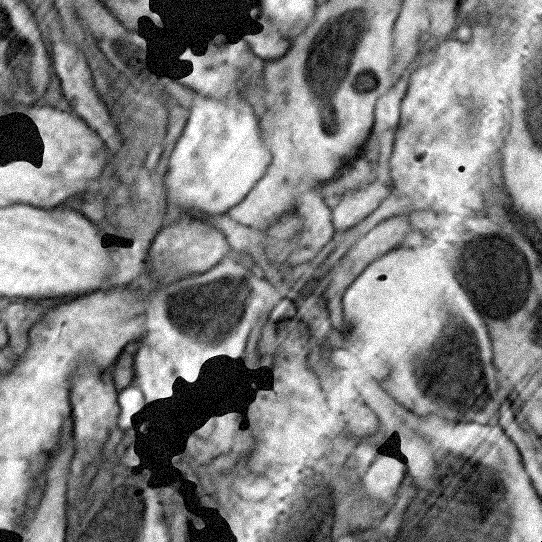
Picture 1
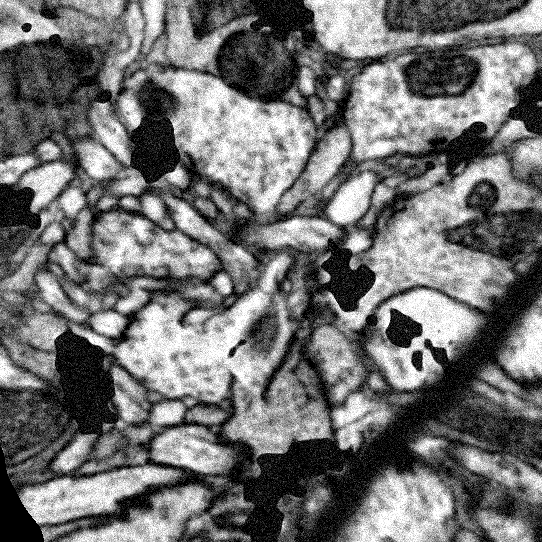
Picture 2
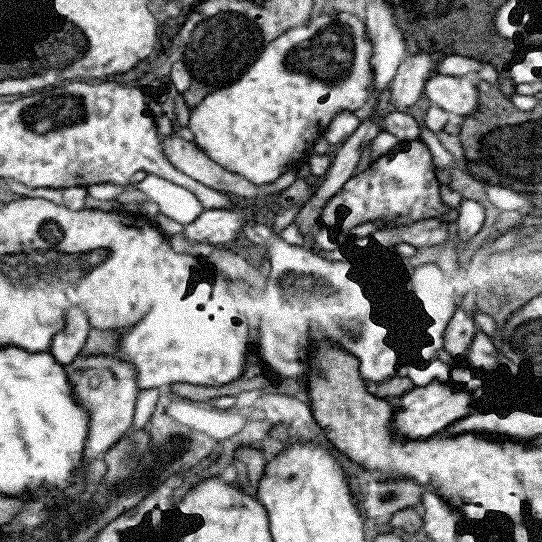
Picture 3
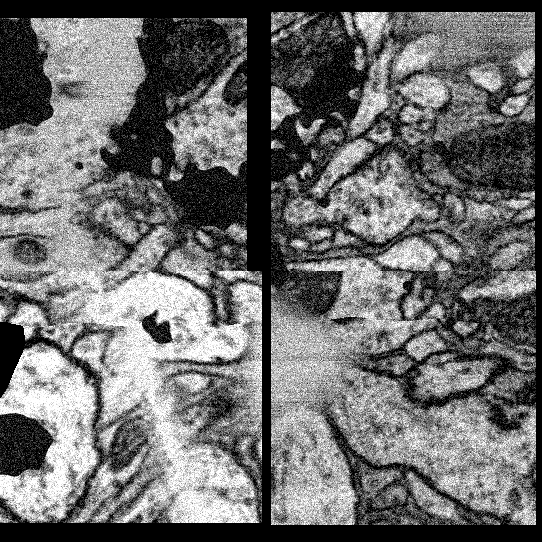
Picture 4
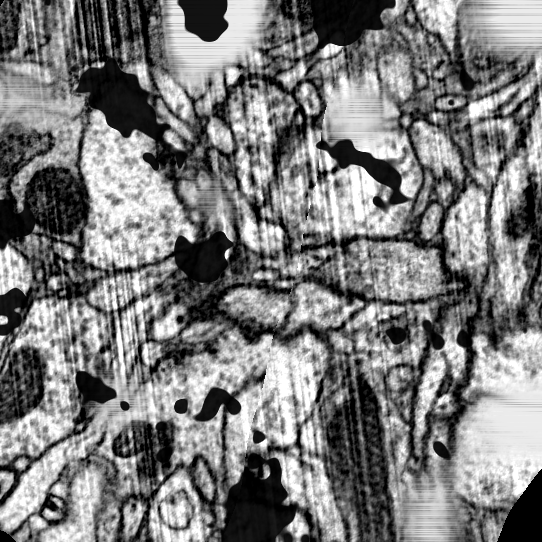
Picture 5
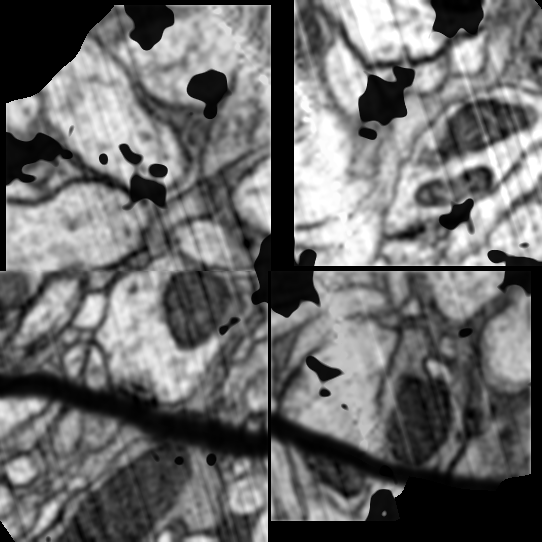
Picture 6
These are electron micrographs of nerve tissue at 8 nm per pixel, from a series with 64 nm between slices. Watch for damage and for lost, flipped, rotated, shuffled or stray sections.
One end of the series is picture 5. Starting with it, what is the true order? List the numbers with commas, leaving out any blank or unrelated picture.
5, 2, 3, 1, 4, 6

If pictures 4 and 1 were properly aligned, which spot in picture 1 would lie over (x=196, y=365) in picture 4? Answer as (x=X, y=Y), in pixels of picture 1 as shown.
(x=169, y=151)

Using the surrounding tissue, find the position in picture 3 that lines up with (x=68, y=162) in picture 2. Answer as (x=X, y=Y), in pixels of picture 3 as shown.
(x=432, y=83)

